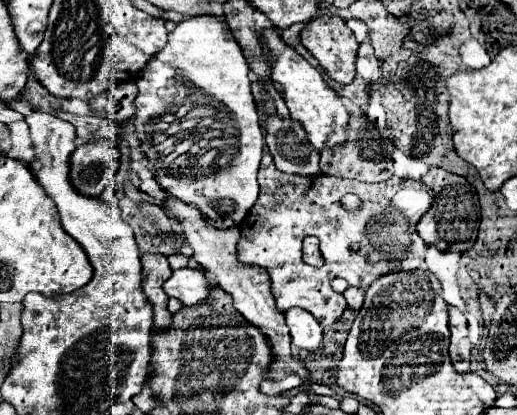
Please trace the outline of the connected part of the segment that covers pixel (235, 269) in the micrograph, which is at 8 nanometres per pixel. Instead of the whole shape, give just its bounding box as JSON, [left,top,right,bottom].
[162,195,308,379]

